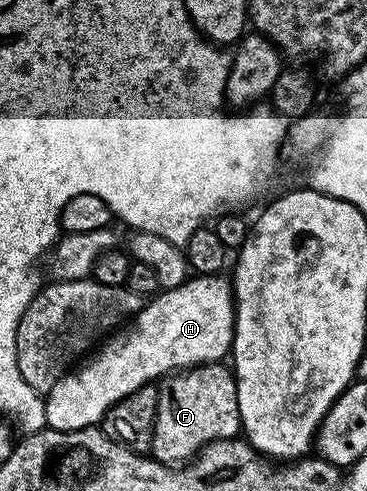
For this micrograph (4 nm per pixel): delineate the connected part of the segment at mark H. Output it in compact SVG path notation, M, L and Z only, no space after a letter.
M221 274L215 276L194 275L184 284L158 292L133 317L128 327L110 335L96 349L98 352L94 360L86 359L76 370L66 372L63 379L55 382L53 389L44 397L44 423L50 428L64 432L92 428L100 425L101 420L105 417L105 412L111 410L111 406L115 406L120 400L127 398L127 394L139 390L145 384L160 381L174 370L196 368L198 364L215 364L224 361L230 355L233 346L234 307L233 285Z

